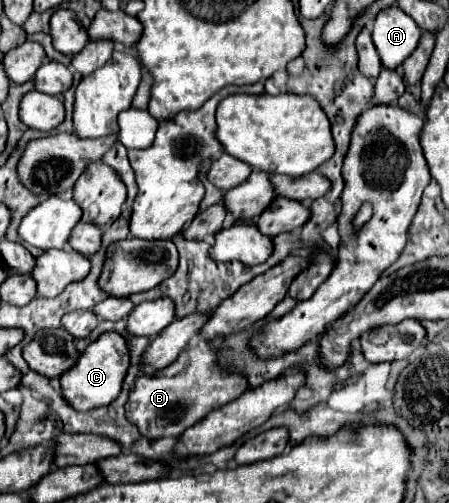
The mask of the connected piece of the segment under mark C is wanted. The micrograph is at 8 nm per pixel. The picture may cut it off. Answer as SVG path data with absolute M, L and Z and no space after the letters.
M103 332L95 342L91 342L79 356L77 364L61 376L61 388L65 392L65 398L73 404L73 408L79 410L91 410L105 404L111 404L123 386L123 380L127 376L131 356L127 352L127 340L125 336L117 332Z

